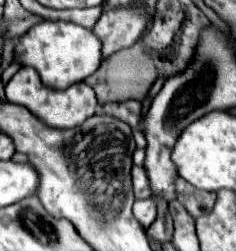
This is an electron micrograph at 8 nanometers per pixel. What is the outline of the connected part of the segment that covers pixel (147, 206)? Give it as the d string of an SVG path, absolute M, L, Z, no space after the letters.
M154 199L136 201L134 203L134 215L140 221L140 225L144 225L144 229L148 229L156 219L156 201Z

